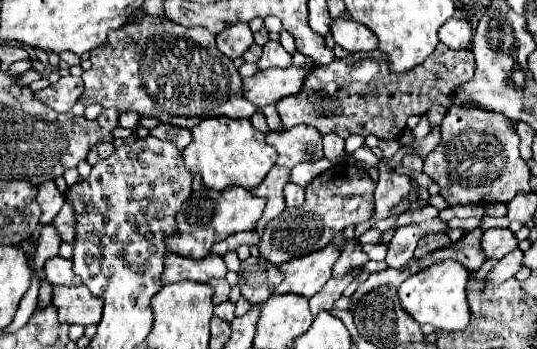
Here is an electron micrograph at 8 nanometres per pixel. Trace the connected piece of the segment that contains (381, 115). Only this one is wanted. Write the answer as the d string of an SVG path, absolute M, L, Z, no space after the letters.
M439 43L435 51L425 59L425 63L417 65L413 71L405 71L405 75L393 75L389 71L387 61L361 59L347 63L343 59L335 59L329 65L317 65L303 89L295 97L285 97L277 103L277 111L283 127L295 125L313 125L323 135L337 133L343 139L349 135L369 137L375 135L383 141L399 139L401 131L405 131L407 117L425 115L431 105L451 107L449 95L461 83L473 79L475 73L474 55L471 50L453 50Z

